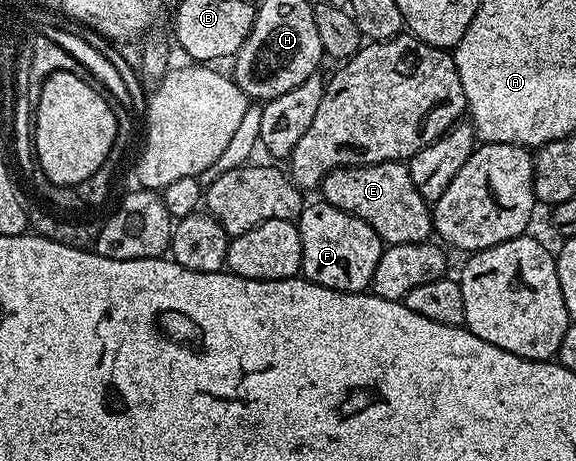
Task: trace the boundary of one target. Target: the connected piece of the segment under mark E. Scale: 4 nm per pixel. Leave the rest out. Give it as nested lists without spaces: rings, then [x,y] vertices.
[[[385,161],[379,165],[349,165],[334,169],[320,186],[321,200],[348,215],[364,219],[386,245],[420,243],[431,236],[434,218],[431,206],[416,191],[409,164]]]

